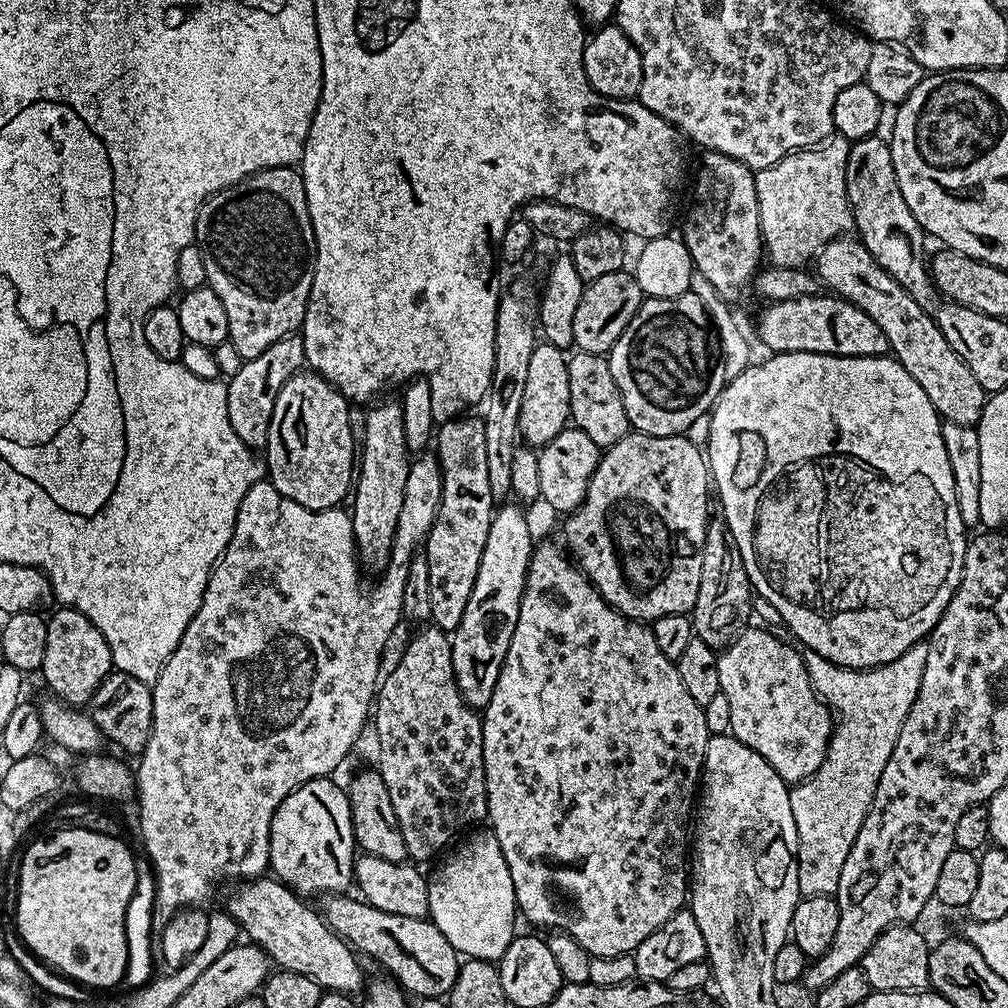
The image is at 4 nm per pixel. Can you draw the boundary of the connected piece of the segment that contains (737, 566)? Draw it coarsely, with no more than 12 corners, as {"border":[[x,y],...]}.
{"border":[[709,519],[695,639],[729,648],[753,619],[738,542]]}

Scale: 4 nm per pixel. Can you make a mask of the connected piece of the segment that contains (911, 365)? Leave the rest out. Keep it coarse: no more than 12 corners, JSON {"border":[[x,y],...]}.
{"border":[[859,239],[814,257],[829,293],[886,334],[891,355],[950,424],[986,393],[942,330]]}

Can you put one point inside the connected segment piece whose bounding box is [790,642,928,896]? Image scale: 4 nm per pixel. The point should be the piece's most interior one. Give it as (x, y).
(829, 808)

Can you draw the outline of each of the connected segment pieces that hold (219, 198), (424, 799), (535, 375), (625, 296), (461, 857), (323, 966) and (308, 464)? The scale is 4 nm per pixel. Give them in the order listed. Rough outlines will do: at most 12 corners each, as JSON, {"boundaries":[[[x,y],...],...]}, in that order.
{"boundaries":[[[264,168],[200,208],[195,243],[244,361],[301,331],[304,177]],[[449,633],[379,685],[378,771],[408,855],[488,815],[482,720]],[[537,343],[518,414],[539,450],[571,414],[565,349]],[[628,270],[587,281],[573,345],[611,352],[645,299]],[[465,835],[429,883],[428,916],[461,957],[499,962],[516,928],[510,866]],[[275,878],[226,911],[277,969],[356,994],[357,953]],[[314,371],[282,386],[266,476],[298,506],[345,503],[358,440]]]}

